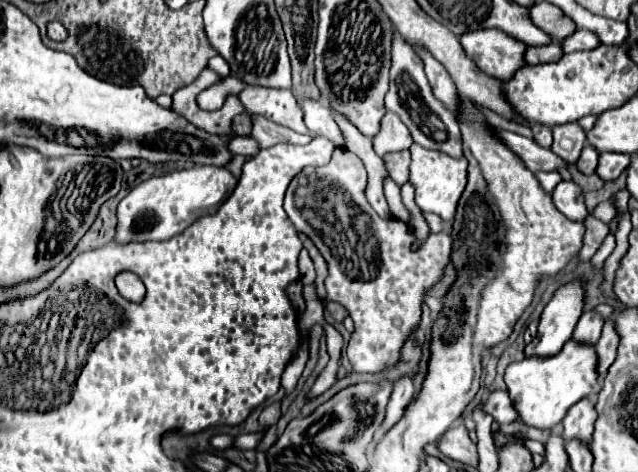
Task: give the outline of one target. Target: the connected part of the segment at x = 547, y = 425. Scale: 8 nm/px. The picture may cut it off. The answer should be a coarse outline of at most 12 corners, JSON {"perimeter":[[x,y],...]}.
{"perimeter":[[567,341],[549,359],[505,371],[527,427],[553,429],[599,393],[593,345]]}

